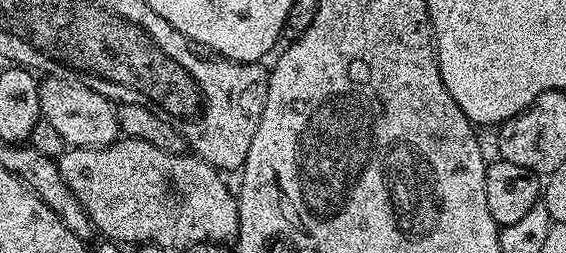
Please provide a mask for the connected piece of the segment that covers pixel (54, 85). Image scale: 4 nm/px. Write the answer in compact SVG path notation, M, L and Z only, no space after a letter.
M48 78L40 82L40 112L43 121L52 124L58 136L62 136L69 147L112 145L121 137L112 99L94 92L83 81L68 78Z

